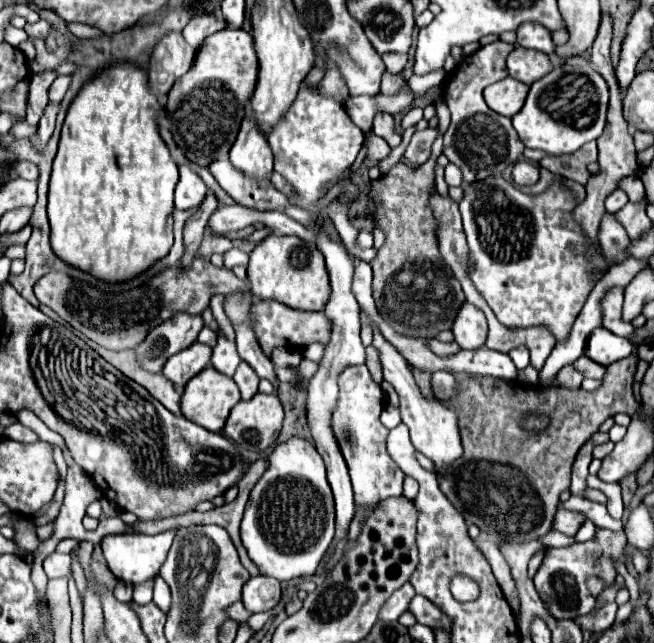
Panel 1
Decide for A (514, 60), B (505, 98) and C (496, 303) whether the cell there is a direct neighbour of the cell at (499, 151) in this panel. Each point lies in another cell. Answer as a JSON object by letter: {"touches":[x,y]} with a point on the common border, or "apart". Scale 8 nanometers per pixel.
{"A":{"touches":[507,58]},"B":{"touches":[487,103]},"C":{"touches":[482,179]}}

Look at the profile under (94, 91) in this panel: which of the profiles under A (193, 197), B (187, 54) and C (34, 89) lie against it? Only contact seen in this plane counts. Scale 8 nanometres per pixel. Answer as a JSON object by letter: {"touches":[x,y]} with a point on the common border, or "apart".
{"A":{"touches":[175,187]},"B":{"touches":[147,80]},"C":"apart"}

